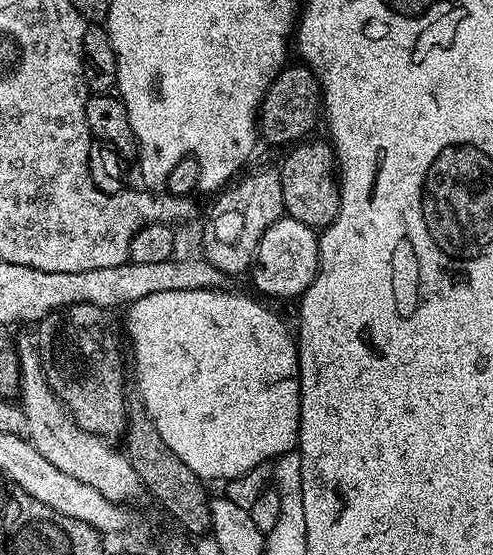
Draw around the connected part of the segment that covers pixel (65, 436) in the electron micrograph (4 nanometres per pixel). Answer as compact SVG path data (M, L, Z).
M19 341L17 348L20 405L24 416L28 416L28 437L36 452L40 452L44 460L56 464L60 472L68 472L68 476L91 485L102 496L108 496L108 500L126 504L129 503L129 498L141 495L142 481L136 476L136 468L132 468L125 453L119 447L117 450L114 447L117 445L111 444L107 439L80 428L80 424L76 424L74 417L56 396L56 392L52 392L35 343Z

